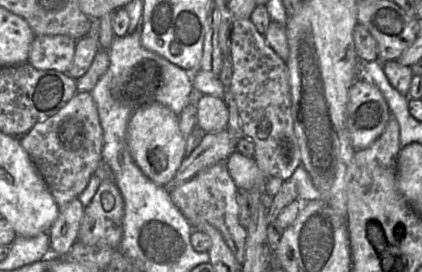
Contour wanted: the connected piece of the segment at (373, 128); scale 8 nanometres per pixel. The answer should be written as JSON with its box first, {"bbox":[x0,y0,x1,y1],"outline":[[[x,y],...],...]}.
{"bbox":[347,77,391,150],"outline":[[[367,77],[353,83],[348,96],[347,128],[355,150],[367,148],[376,141],[391,116],[381,91]]]}

